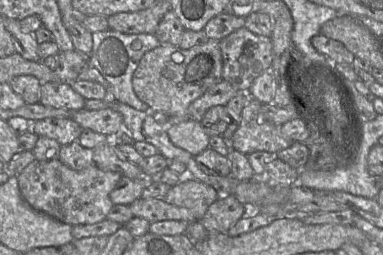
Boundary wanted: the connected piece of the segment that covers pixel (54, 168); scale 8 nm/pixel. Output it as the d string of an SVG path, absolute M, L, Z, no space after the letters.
M59 158L49 161L35 159L17 176L22 198L34 210L72 227L105 220L114 206L110 193L121 178L121 174L104 171L95 164L82 170L73 170L63 164Z

